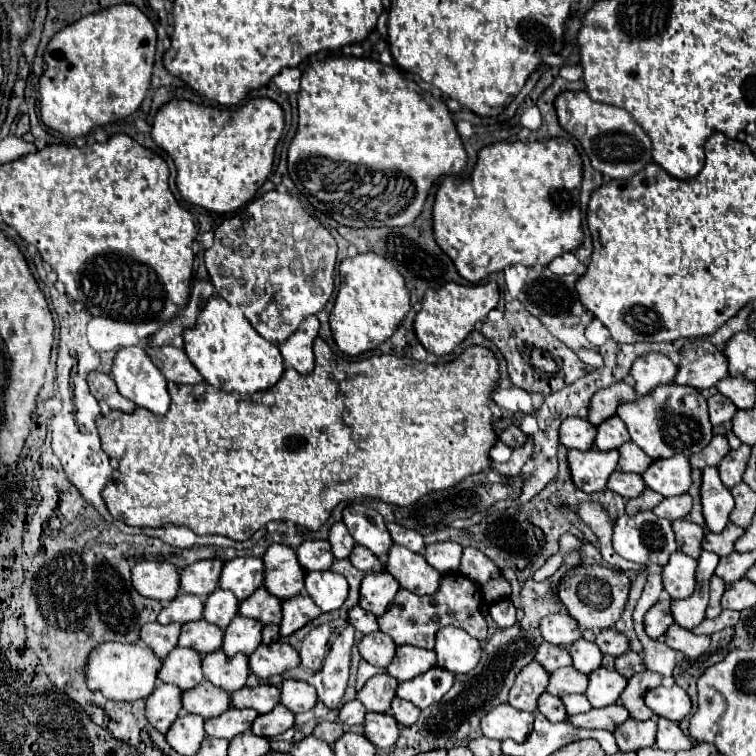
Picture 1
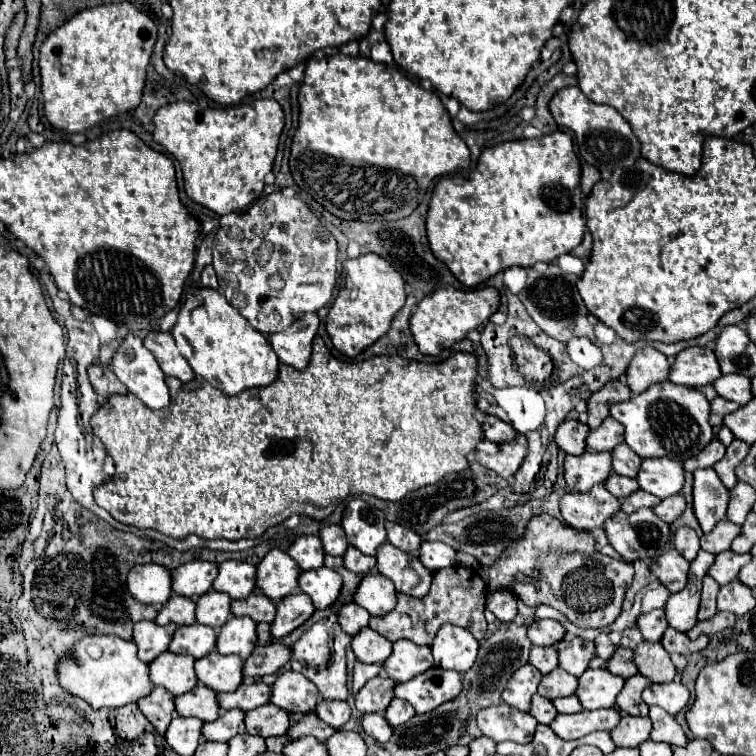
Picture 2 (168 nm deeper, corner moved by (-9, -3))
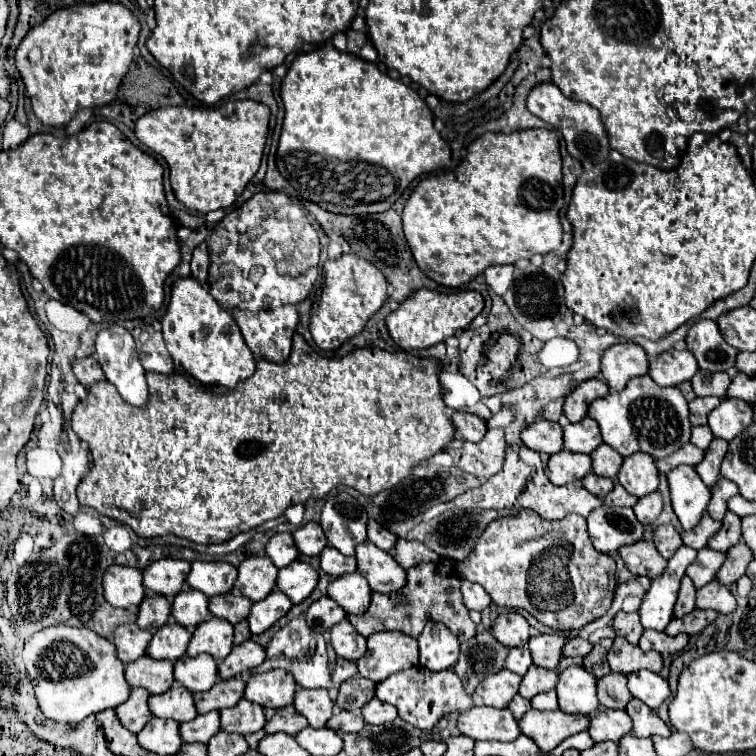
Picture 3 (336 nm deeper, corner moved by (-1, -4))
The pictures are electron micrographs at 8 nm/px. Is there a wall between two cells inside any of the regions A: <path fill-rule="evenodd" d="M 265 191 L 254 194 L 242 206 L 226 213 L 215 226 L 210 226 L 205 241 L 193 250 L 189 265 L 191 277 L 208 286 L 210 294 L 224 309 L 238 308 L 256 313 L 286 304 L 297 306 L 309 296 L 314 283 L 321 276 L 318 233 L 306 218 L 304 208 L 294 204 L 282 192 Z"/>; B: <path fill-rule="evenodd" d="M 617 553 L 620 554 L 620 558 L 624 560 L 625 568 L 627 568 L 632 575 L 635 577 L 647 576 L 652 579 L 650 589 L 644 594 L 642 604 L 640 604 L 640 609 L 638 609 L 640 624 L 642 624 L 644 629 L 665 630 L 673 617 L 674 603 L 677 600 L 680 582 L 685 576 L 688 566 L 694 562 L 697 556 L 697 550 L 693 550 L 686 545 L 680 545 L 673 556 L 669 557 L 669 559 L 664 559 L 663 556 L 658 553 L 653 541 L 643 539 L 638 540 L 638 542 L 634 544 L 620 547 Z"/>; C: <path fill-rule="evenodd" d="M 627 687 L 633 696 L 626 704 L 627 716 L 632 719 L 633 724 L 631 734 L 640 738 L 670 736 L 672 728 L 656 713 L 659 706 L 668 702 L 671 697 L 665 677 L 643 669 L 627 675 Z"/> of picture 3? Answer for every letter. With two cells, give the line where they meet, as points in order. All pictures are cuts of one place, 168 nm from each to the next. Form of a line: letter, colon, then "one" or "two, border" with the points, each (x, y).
A: two, border (205, 241), (209, 256), (207, 285)
B: two, border (667, 559), (661, 573), (652, 579)
C: two, border (633, 697), (641, 699), (647, 705), (656, 709)

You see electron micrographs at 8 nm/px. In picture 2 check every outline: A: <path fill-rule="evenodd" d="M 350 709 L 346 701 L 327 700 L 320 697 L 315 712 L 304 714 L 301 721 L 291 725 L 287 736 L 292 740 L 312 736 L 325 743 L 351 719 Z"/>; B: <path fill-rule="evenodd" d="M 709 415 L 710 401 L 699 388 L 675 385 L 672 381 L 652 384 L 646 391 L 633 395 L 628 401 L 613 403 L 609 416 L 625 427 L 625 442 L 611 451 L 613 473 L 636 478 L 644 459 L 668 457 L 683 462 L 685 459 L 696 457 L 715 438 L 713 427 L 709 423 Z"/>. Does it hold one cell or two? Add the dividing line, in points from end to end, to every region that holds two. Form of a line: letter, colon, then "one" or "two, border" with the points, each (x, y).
A: two, border (314, 713), (325, 722), (336, 730)
B: two, border (625, 441), (634, 450), (643, 459)

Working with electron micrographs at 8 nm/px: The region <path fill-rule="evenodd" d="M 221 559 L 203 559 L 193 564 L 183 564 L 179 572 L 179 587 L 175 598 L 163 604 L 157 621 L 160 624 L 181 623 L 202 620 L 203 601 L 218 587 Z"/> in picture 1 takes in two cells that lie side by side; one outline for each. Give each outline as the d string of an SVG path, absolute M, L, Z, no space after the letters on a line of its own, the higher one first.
M203 559L189 564L189 566L183 564L179 572L180 591L205 599L217 589L222 568L223 561L221 559Z
M178 591L169 603L163 604L157 621L160 624L181 623L202 620L203 601L200 596L188 595L185 591Z

